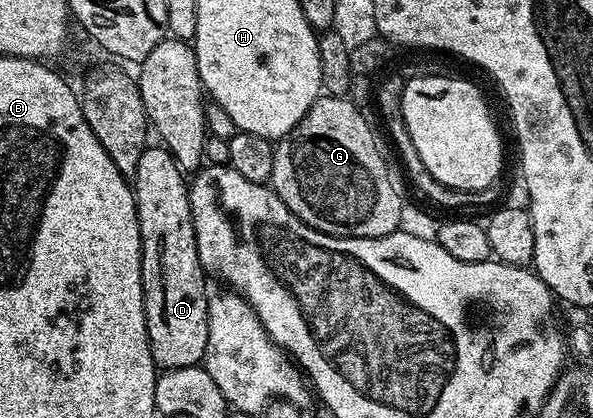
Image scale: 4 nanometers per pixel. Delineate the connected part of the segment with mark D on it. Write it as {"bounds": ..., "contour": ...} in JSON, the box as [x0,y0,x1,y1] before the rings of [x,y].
{"bounds":[133,148,209,370],"contour":[[[144,148],[137,163],[133,192],[143,248],[143,310],[147,320],[147,338],[156,366],[160,370],[165,370],[198,365],[206,358],[209,292],[207,293],[207,285],[203,282],[205,280],[203,264],[197,255],[188,178],[168,149],[151,148]]]}

